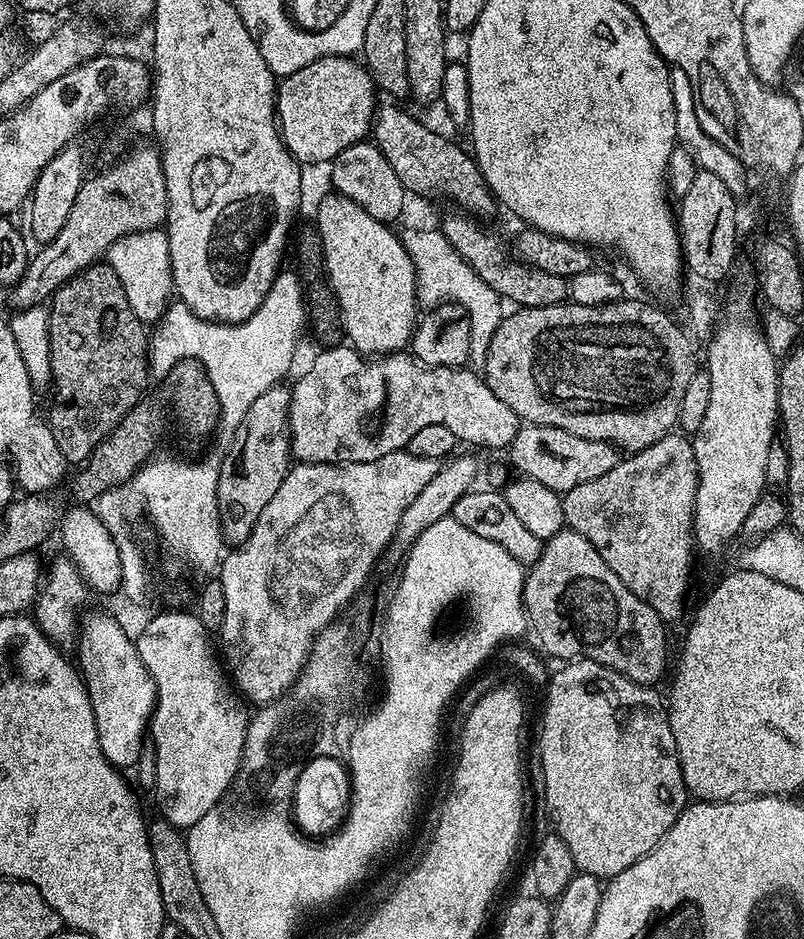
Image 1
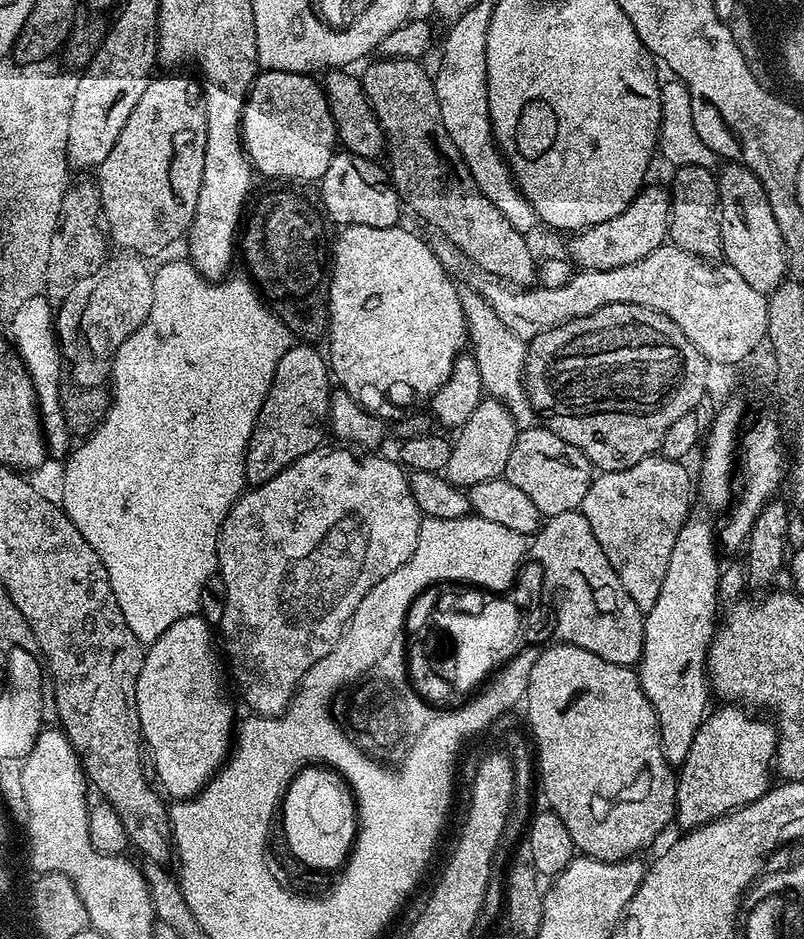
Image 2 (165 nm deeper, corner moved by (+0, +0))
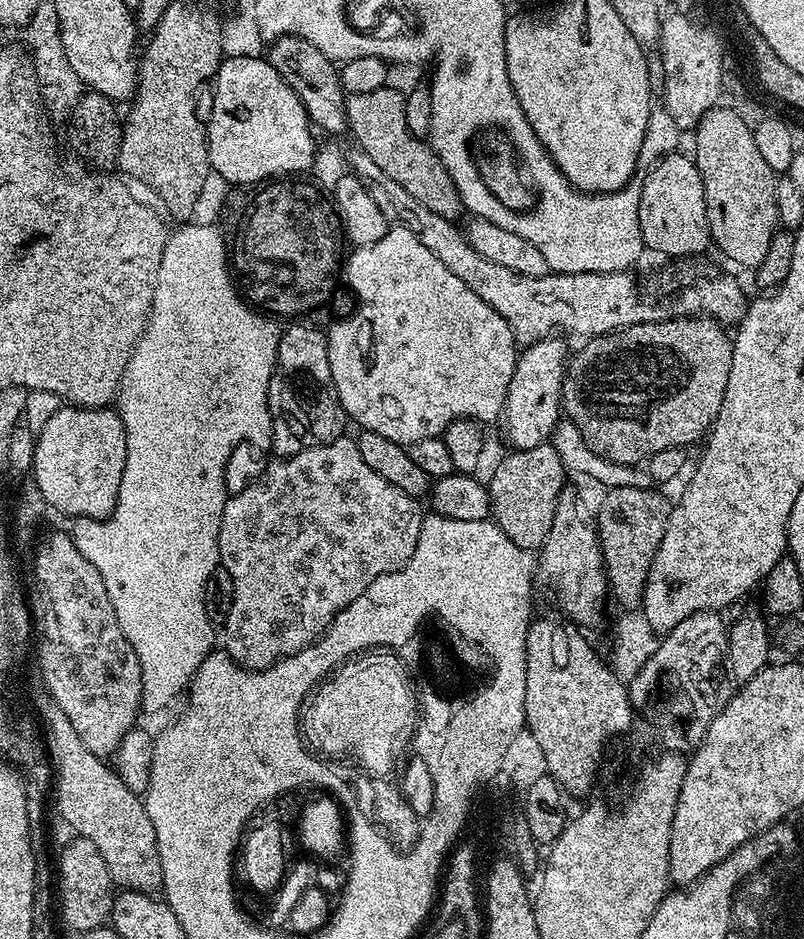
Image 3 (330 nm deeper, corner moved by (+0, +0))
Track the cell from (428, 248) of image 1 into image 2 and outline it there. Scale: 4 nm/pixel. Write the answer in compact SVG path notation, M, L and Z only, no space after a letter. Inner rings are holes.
M471 288L461 291L460 301L463 304L463 314L467 322L469 343L471 349L474 348L472 355L478 362L478 372L481 375L485 393L491 399L503 402L514 418L519 431L535 427L538 417L529 402L523 381L527 343L508 330L486 300Z

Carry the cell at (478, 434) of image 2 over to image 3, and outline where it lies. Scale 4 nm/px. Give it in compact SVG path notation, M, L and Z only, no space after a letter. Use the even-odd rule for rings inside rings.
M549 338L539 340L536 344L527 345L517 355L514 366L514 378L506 394L502 425L504 436L516 450L530 450L545 443L553 435L554 429L562 420L562 401L560 391L566 375L566 361L570 351L563 344L563 339Z

